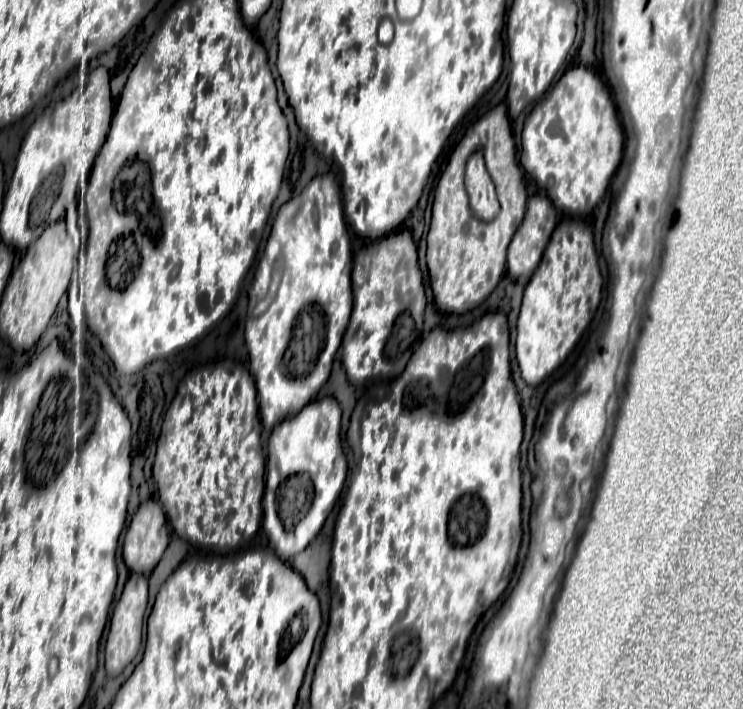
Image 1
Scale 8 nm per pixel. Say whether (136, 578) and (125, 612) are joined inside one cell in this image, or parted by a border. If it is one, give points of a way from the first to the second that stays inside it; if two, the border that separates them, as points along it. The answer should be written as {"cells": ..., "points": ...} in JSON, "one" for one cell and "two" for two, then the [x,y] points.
{"cells":"one","points":[[127,599]]}

